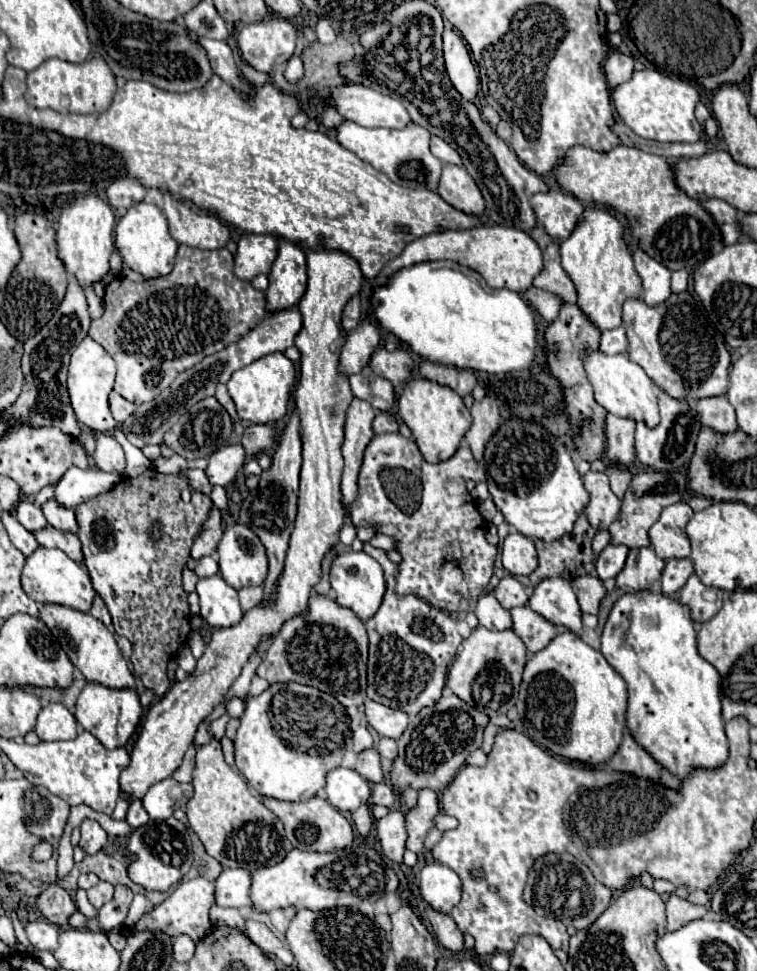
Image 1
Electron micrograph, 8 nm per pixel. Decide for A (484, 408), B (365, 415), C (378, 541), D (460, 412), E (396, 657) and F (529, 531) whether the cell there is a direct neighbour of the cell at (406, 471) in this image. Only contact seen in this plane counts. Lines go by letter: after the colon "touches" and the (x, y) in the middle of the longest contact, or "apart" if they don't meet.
A: touches (471, 453)
B: touches (359, 472)
C: touches (389, 536)
D: touches (433, 462)
E: touches (417, 596)
F: touches (485, 471)

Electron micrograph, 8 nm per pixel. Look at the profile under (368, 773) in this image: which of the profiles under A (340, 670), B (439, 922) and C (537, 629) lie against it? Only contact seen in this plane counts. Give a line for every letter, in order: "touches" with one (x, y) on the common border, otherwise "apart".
A: apart
B: apart
C: apart

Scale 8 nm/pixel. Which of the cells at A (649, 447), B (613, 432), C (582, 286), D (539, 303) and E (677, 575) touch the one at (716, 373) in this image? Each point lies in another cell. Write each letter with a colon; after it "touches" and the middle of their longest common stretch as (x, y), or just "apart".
A: touches (672, 396)
B: apart
C: touches (622, 307)
D: apart
E: apart

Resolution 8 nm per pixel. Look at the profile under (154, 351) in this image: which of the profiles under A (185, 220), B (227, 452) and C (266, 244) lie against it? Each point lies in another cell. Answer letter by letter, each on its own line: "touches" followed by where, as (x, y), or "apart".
A: touches (201, 248)
B: apart
C: touches (235, 276)

